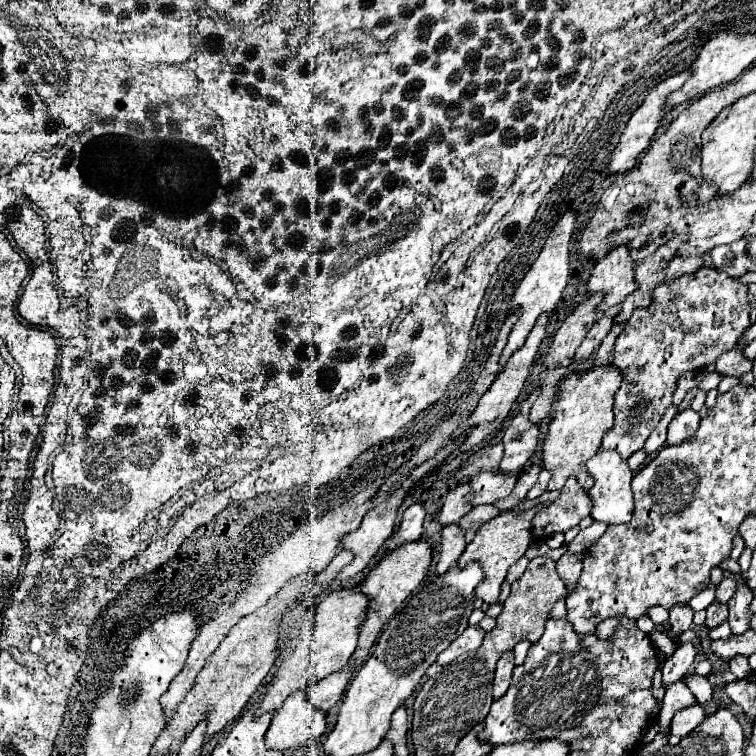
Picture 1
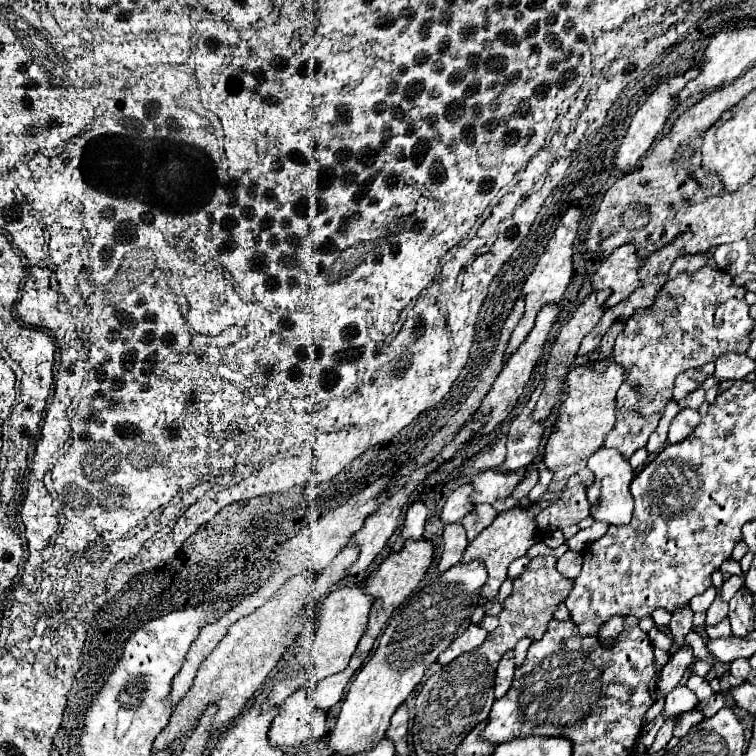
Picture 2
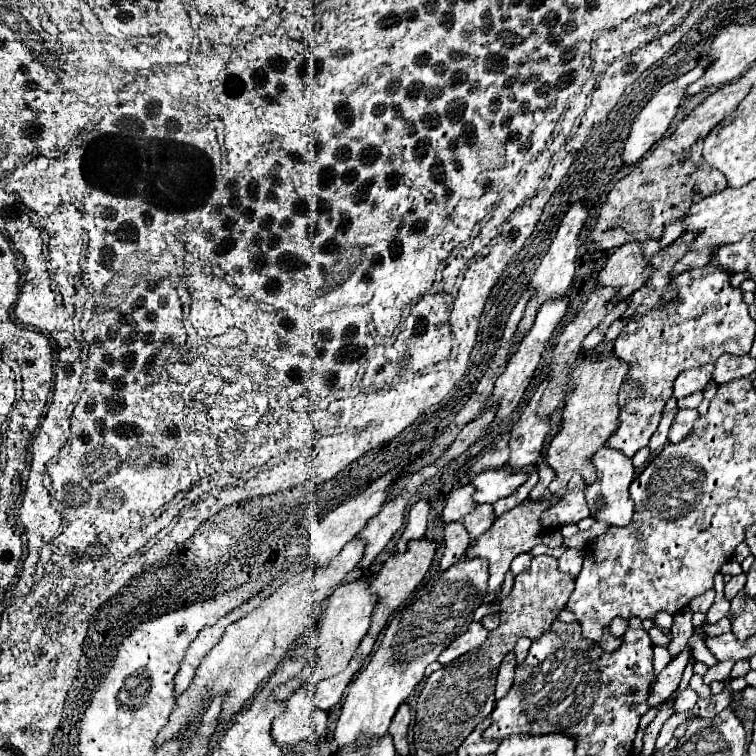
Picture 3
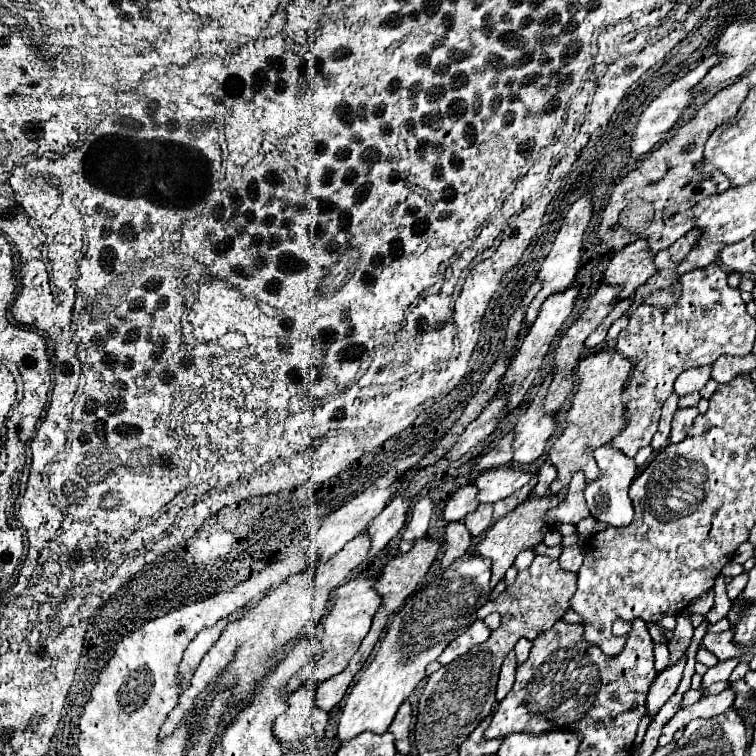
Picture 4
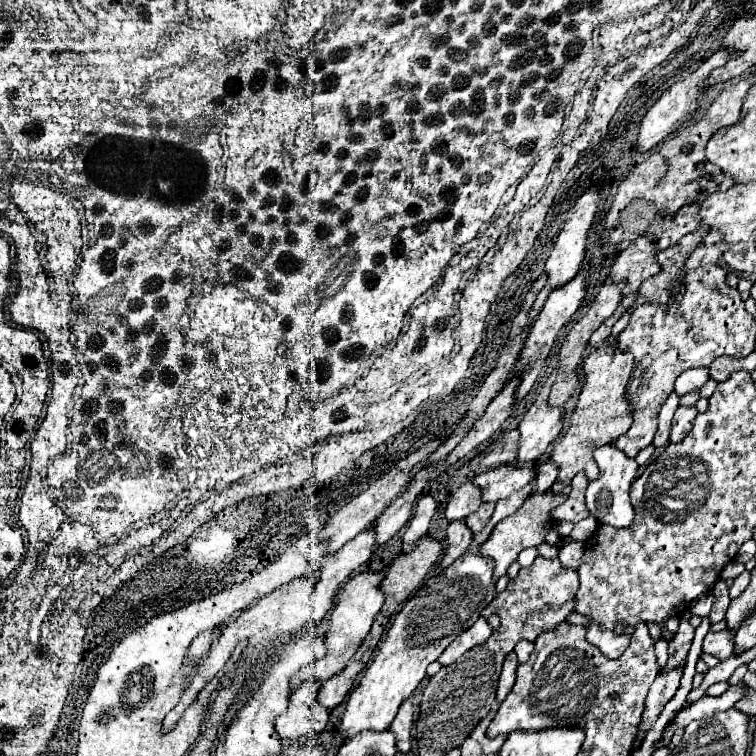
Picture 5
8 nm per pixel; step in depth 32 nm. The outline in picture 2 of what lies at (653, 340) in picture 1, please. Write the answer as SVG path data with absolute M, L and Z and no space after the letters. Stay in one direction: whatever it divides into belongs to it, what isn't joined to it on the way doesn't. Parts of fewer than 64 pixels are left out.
M702 266L696 272L678 274L674 280L670 280L664 286L664 292L660 292L654 306L646 310L636 310L626 320L626 326L622 334L616 338L616 346L614 346L614 360L626 368L626 378L618 392L618 414L616 414L618 418L614 430L606 436L604 442L606 448L616 448L622 456L630 458L638 448L646 446L650 434L656 430L664 406L668 404L668 400L672 400L674 378L680 372L712 362L726 352L744 354L750 348L752 342L750 334L754 328L754 320L748 316L750 306L744 304L744 294L746 290L742 286L734 286L732 276L728 272L712 266Z

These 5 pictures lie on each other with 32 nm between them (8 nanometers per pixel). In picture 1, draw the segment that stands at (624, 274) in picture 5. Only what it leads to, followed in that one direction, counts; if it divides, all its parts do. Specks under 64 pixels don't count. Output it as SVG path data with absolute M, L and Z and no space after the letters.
M630 246L614 248L606 258L596 264L596 270L590 276L588 288L590 292L604 292L604 300L598 306L598 312L606 312L608 308L622 302L630 292L638 288L634 280L636 262L630 258Z

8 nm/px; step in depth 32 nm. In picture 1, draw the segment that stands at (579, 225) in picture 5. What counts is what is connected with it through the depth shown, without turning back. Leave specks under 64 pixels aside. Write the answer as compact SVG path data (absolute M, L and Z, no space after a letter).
M570 210L554 226L554 230L552 230L550 238L546 240L546 246L540 252L538 260L532 264L532 268L528 270L528 274L520 280L520 284L516 288L516 294L512 296L512 302L510 302L510 314L514 314L518 306L522 306L522 310L518 312L518 322L514 324L514 328L510 332L510 338L508 338L508 344L504 348L504 354L502 354L502 360L500 360L502 366L508 360L508 356L512 356L524 344L528 332L534 328L536 318L542 312L548 312L550 308L556 308L556 304L560 302L562 290L566 288L568 276L570 276L570 242L574 238L574 230L576 230L576 212Z

